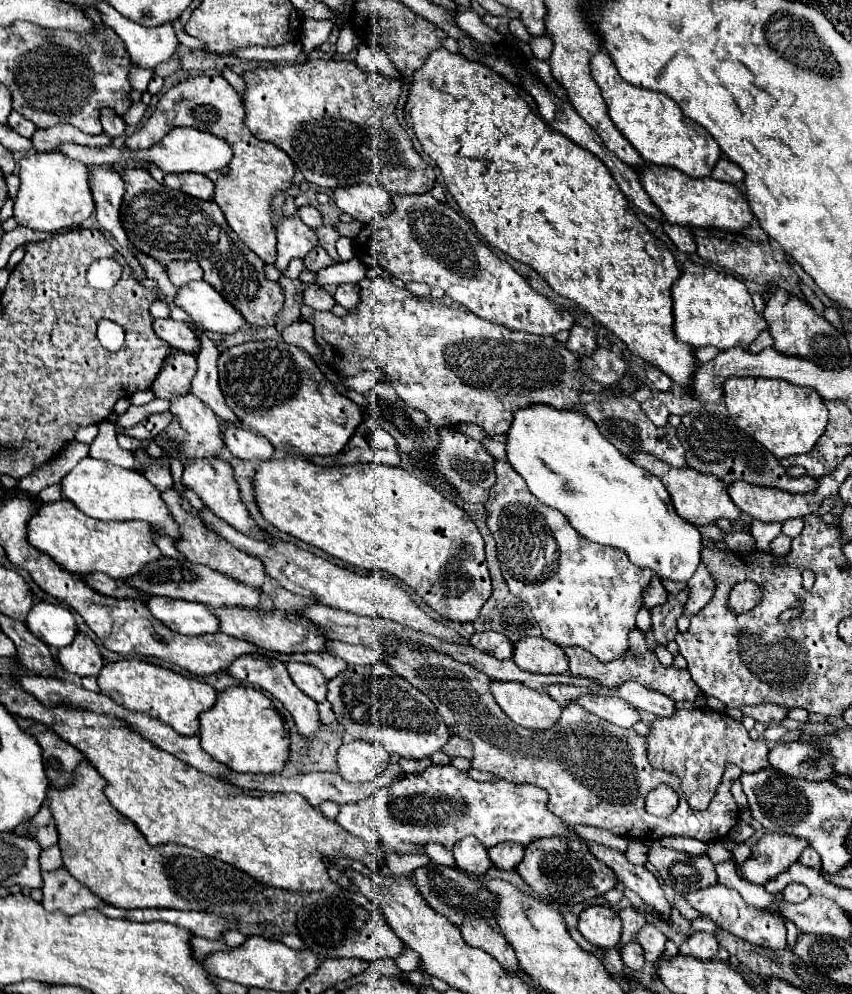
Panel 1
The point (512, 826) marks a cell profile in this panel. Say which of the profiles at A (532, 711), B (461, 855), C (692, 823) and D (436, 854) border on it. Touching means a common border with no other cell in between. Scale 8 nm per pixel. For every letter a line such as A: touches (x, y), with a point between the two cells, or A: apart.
A: apart
B: touches (474, 837)
C: touches (540, 787)
D: touches (436, 843)

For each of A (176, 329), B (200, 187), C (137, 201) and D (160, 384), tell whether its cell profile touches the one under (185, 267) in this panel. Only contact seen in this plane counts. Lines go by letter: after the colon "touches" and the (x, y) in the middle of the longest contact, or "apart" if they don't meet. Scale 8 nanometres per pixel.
A: apart
B: apart
C: touches (191, 260)
D: apart

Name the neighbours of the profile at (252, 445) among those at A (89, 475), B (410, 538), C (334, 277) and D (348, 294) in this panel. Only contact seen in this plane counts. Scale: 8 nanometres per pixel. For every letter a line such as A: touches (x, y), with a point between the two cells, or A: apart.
A: apart
B: touches (265, 459)
C: apart
D: apart

